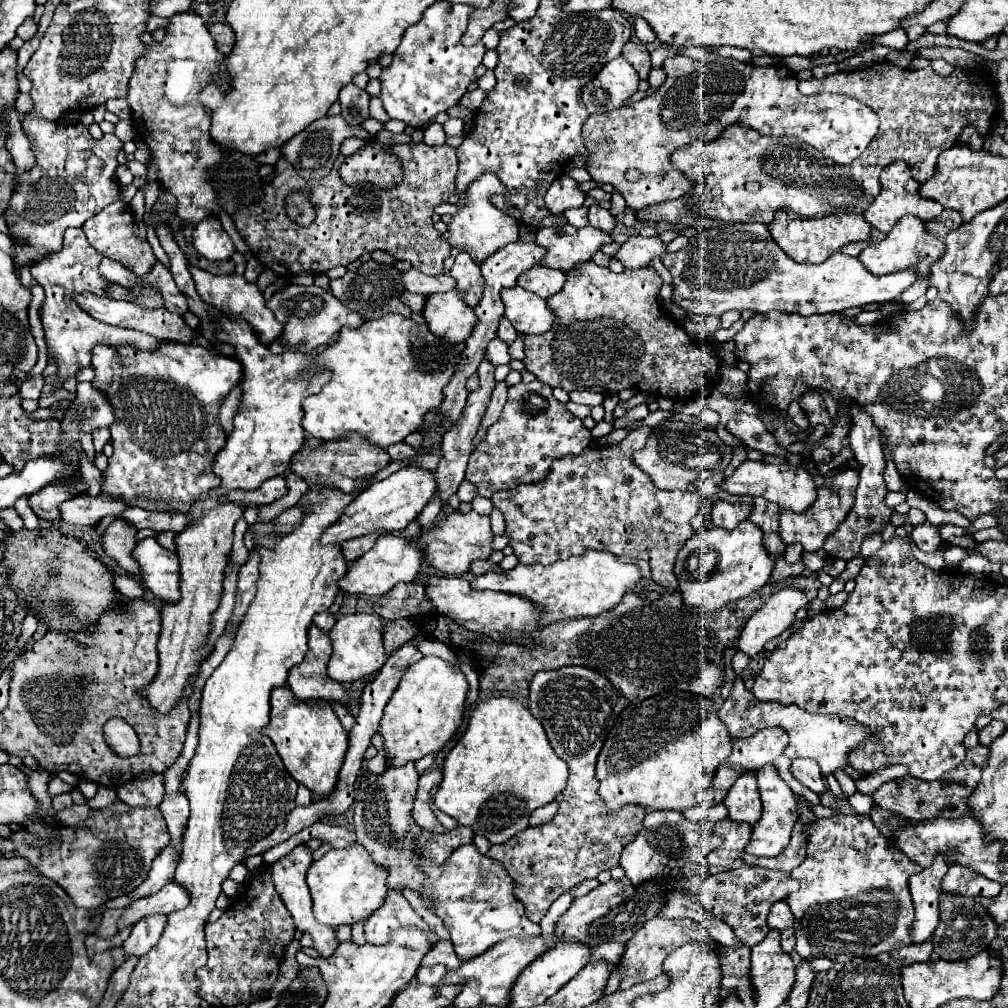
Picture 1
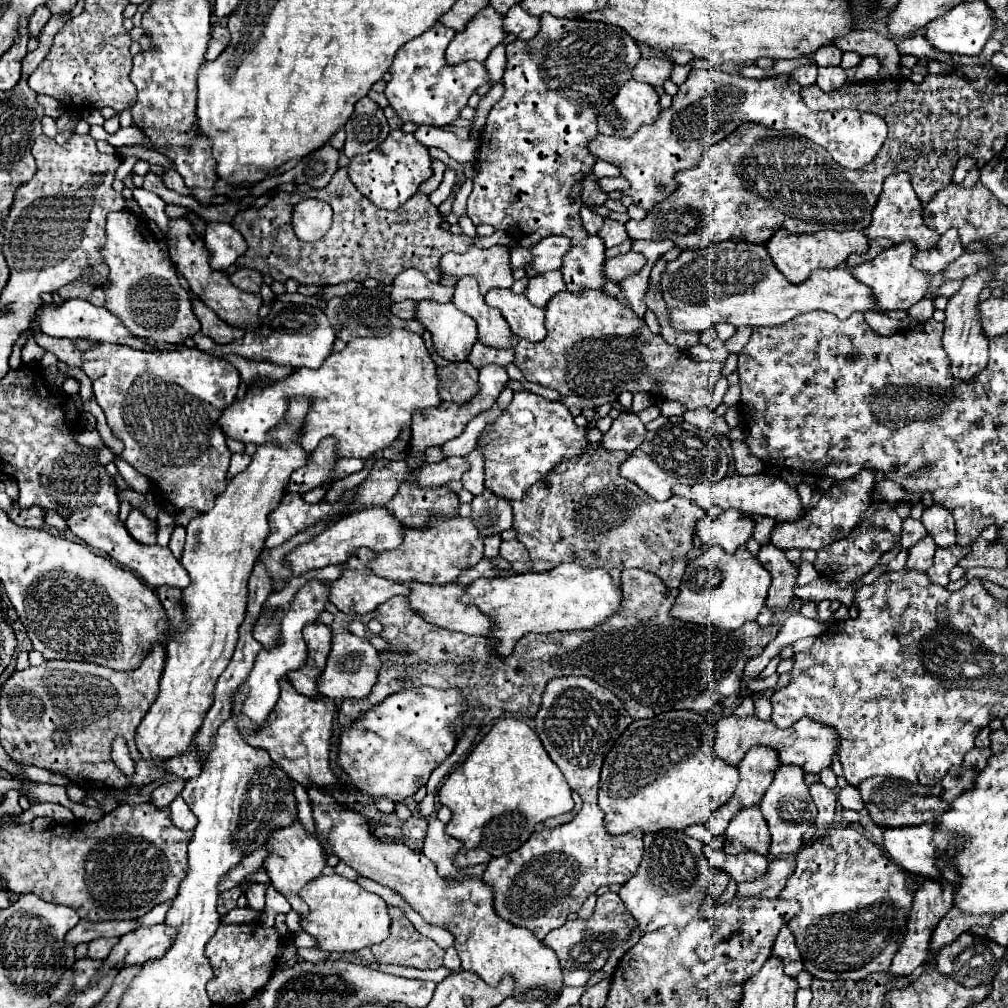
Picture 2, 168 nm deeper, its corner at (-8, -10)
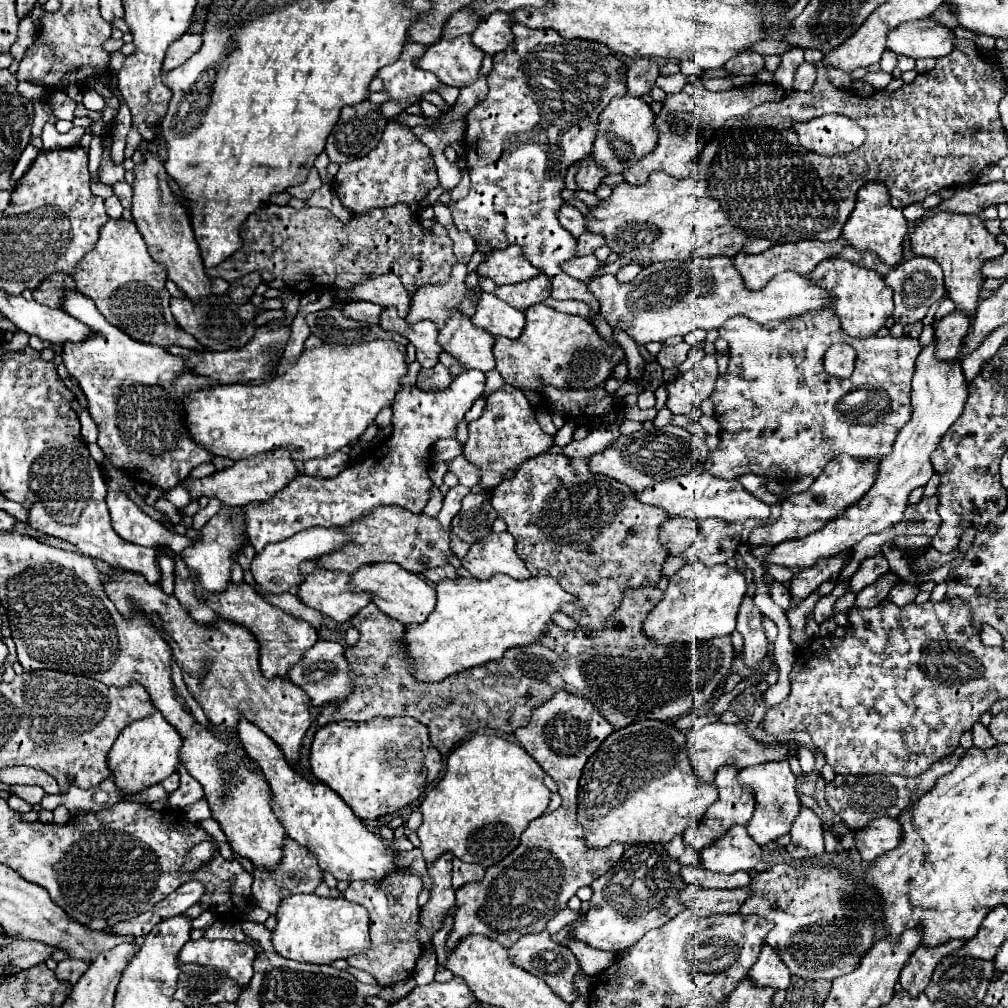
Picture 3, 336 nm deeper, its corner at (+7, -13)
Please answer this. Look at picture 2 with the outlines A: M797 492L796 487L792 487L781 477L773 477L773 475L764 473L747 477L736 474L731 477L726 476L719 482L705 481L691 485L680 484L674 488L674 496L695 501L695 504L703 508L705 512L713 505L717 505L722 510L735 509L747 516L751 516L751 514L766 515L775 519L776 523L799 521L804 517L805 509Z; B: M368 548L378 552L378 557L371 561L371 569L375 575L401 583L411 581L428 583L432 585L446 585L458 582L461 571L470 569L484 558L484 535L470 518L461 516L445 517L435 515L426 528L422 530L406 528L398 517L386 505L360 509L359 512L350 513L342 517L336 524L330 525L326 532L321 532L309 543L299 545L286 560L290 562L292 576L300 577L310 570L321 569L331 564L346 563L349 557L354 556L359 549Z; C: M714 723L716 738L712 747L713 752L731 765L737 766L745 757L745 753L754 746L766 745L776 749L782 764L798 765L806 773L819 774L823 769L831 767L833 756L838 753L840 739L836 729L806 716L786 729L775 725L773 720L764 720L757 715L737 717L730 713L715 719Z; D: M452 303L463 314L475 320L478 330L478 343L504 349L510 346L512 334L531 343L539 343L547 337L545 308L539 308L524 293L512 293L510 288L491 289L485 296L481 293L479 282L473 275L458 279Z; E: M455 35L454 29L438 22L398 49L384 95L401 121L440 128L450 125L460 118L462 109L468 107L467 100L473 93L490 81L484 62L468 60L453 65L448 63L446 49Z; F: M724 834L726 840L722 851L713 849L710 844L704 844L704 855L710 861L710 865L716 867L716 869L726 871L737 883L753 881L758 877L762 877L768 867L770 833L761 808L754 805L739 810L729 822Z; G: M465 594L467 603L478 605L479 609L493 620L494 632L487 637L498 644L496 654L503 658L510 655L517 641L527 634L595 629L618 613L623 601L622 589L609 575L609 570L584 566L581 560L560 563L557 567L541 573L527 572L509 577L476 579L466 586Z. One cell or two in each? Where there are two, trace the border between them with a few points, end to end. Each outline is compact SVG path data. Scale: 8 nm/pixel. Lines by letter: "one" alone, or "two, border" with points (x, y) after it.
A: one
B: two, border (406, 528), (403, 540), (397, 548), (382, 550), (379, 553)
C: one
D: two, border (485, 296), (484, 300), (498, 310), (512, 333)
E: one
F: two, border (722, 850), (734, 854), (752, 849), (767, 856)
G: one

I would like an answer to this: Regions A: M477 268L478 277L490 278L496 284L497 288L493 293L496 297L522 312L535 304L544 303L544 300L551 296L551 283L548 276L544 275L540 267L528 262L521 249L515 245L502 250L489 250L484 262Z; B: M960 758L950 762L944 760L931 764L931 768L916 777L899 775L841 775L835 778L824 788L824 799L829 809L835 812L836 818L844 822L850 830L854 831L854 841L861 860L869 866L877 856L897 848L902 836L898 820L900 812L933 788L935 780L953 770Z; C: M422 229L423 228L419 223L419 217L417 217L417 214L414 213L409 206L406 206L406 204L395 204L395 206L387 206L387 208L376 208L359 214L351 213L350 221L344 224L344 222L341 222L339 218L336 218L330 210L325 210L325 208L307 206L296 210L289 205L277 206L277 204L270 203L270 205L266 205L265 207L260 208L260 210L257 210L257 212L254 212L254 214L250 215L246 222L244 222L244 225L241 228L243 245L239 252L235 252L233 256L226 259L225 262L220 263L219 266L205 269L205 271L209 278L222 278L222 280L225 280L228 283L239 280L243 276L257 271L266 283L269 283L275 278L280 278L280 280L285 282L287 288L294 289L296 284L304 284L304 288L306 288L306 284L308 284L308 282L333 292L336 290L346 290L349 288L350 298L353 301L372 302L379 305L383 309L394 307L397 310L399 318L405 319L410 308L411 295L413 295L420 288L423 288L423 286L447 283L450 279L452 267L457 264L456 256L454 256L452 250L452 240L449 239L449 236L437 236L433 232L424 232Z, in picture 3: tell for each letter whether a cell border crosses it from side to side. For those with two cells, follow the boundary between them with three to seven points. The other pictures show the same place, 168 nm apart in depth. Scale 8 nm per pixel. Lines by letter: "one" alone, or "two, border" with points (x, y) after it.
A: two, border (542, 273), (538, 273), (525, 281), (497, 286)
B: two, border (894, 819), (888, 816), (880, 816), (854, 831)
C: two, border (349, 289), (359, 279), (391, 273), (399, 279), (410, 295)

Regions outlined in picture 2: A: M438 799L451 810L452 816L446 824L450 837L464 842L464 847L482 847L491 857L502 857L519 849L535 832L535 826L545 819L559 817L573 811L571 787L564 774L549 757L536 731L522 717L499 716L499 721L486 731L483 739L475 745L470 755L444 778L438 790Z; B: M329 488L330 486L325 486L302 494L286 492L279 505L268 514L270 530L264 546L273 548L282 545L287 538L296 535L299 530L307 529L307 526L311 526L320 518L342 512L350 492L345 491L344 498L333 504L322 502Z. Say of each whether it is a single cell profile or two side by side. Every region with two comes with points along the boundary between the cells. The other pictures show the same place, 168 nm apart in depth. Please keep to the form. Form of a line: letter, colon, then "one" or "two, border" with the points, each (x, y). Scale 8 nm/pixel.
A: one
B: two, border (301, 494), (300, 496), (307, 502), (321, 502)

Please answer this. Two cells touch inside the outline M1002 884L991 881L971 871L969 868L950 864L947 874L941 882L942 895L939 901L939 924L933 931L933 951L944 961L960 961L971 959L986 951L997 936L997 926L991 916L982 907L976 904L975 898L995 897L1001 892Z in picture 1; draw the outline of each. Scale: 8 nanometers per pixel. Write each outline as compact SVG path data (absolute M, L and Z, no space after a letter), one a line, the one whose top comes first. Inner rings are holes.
M950 864L941 882L942 893L967 897L995 897L1001 892L1002 884L991 881L969 868Z
M942 893L939 901L939 924L933 931L933 951L944 961L960 961L971 959L986 951L997 936L997 926L991 916L976 904L975 898L964 895L950 895Z

